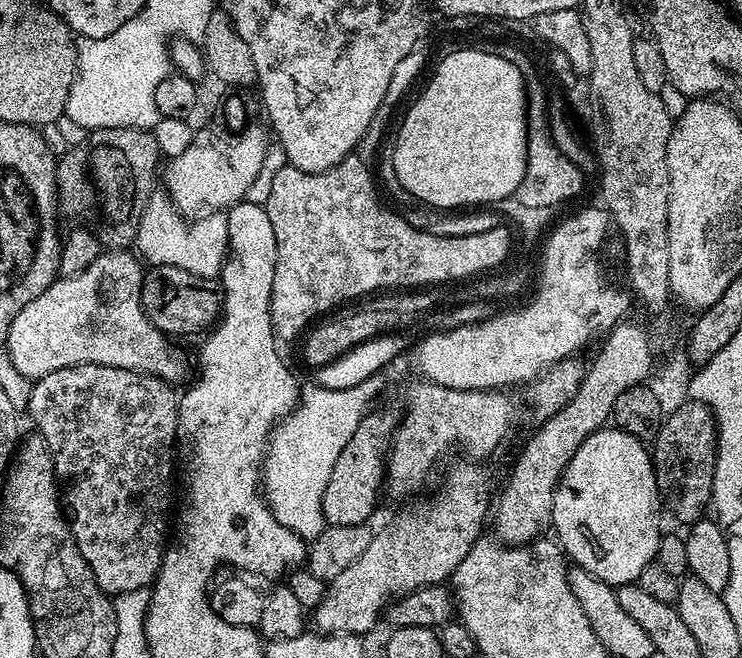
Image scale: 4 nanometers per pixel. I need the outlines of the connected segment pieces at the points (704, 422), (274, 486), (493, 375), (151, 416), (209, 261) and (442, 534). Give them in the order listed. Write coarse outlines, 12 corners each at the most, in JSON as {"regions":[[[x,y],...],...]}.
{"regions":[[[699,400],[650,444],[660,499],[691,526],[712,503],[716,420]],[[309,382],[264,454],[268,509],[305,542],[342,446],[384,388]],[[610,217],[552,228],[536,297],[430,333],[417,373],[504,390],[575,357],[625,319],[600,277]],[[101,364],[35,381],[78,550],[148,588],[169,531],[177,393]],[[153,194],[134,248],[149,265],[219,277],[228,254],[223,211],[193,224]],[[460,464],[373,535],[314,609],[365,634],[397,596],[444,584],[481,539],[488,476]]]}

